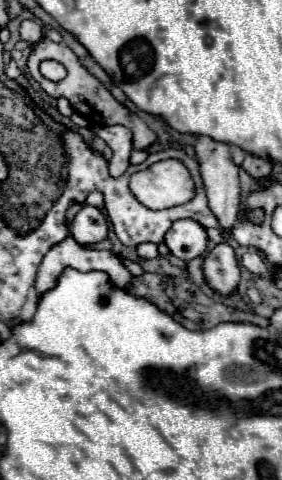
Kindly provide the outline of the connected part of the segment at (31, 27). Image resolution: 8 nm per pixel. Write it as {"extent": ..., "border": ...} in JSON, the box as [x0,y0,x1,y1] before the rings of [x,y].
{"extent":[21,20,43,44],"border":[[[23,20],[21,22],[21,40],[29,44],[39,44],[39,40],[43,40],[41,24],[37,20]]]}

